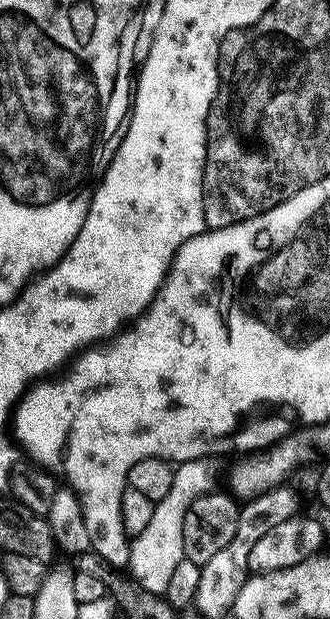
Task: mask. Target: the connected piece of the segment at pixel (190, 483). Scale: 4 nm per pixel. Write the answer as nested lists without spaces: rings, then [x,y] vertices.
[[[207,459],[197,461],[180,460],[175,465],[173,483],[165,499],[155,502],[153,515],[149,524],[141,530],[141,535],[130,538],[131,559],[129,570],[142,592],[156,595],[166,594],[169,579],[177,568],[177,563],[185,560],[183,555],[183,528],[185,527],[185,511],[189,511],[189,503],[201,495],[212,492],[215,485],[215,469]]]

